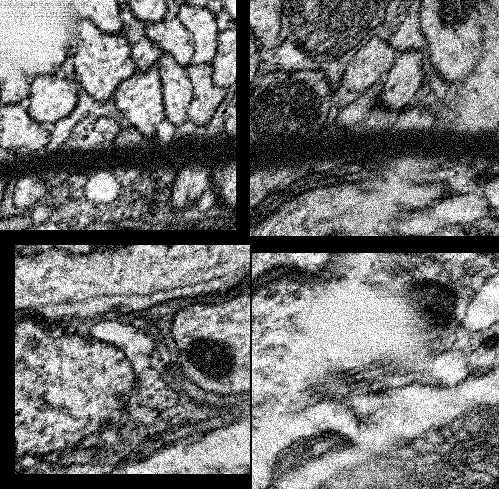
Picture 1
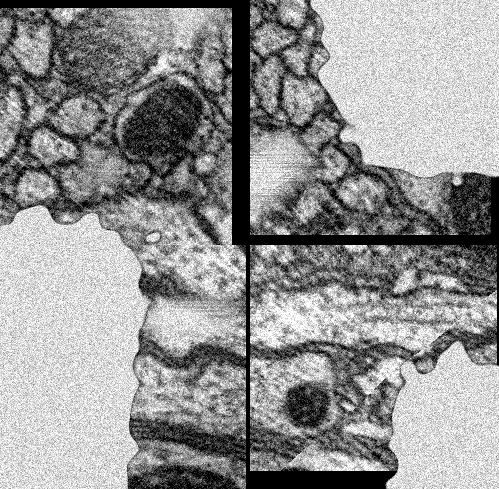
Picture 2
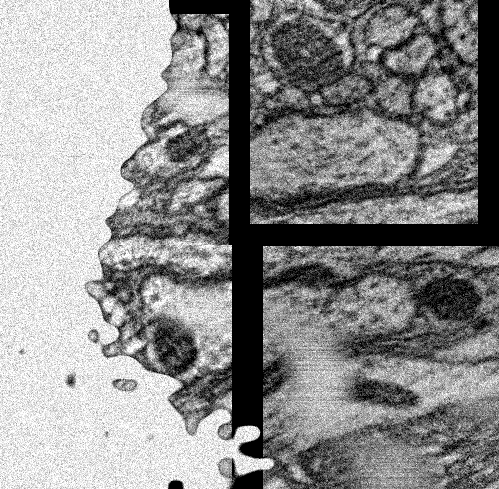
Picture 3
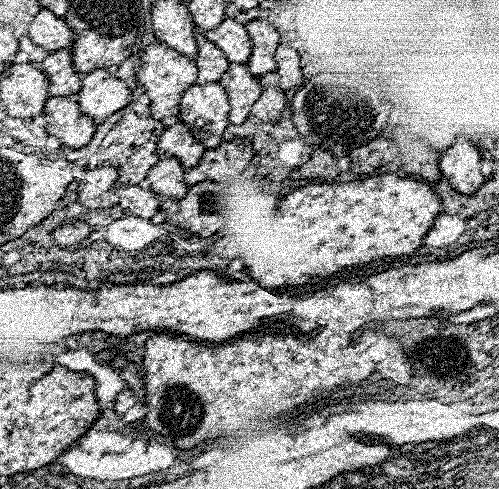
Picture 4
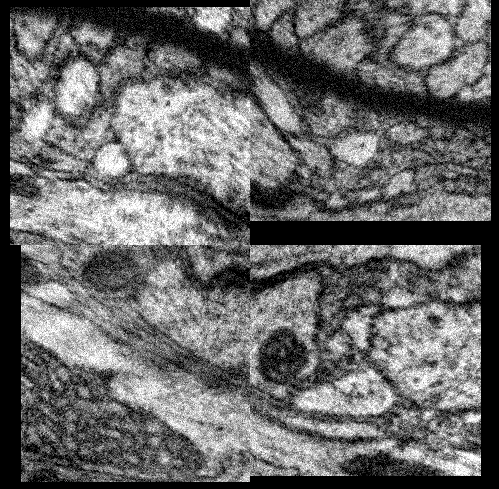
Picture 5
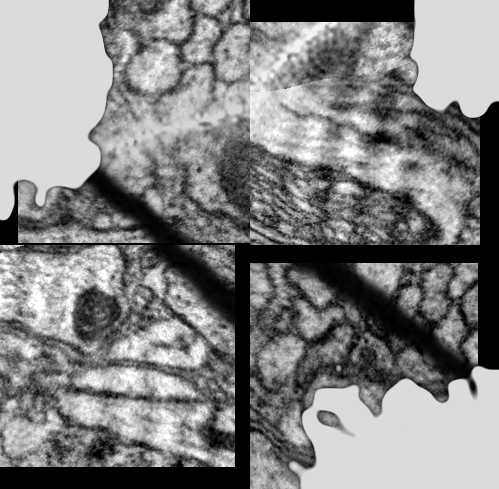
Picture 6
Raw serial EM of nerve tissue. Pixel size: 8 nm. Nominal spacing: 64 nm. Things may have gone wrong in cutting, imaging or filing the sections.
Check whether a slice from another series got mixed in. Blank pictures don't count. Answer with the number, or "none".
none

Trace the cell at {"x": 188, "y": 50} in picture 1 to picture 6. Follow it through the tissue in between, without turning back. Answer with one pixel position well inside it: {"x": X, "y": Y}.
{"x": 470, "y": 268}

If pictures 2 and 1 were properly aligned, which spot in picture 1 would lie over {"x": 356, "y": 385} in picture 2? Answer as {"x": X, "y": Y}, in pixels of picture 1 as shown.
{"x": 152, "y": 349}

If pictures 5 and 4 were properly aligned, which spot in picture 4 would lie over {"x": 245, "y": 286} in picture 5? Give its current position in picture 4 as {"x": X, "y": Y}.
{"x": 257, "y": 338}

